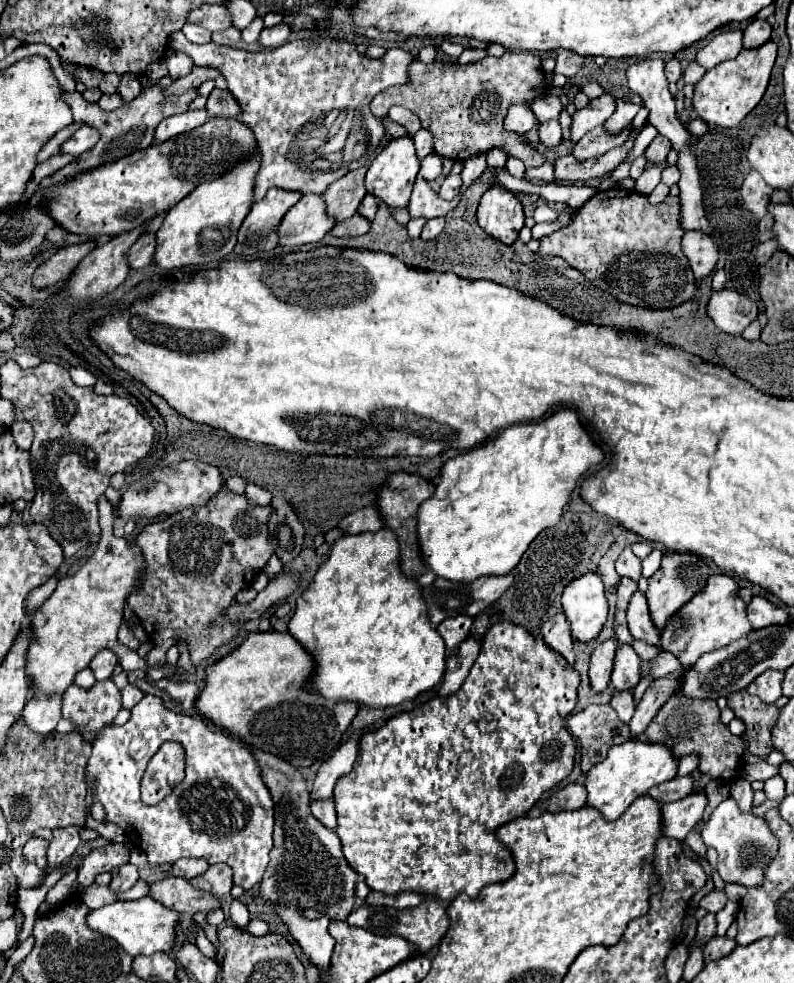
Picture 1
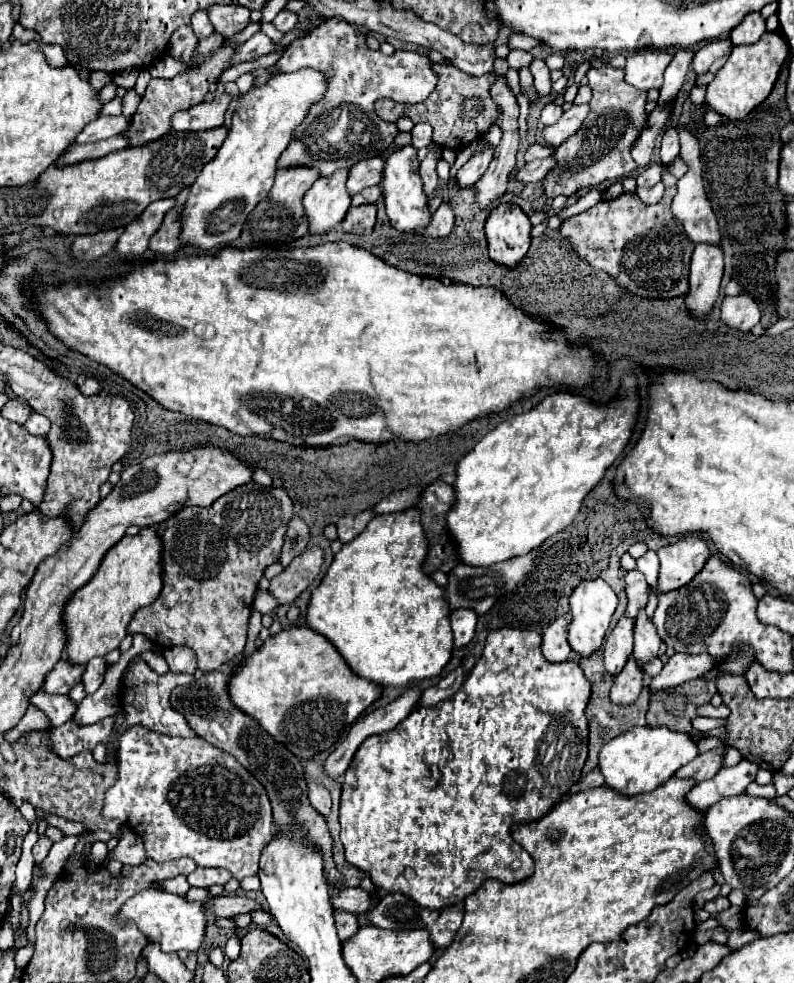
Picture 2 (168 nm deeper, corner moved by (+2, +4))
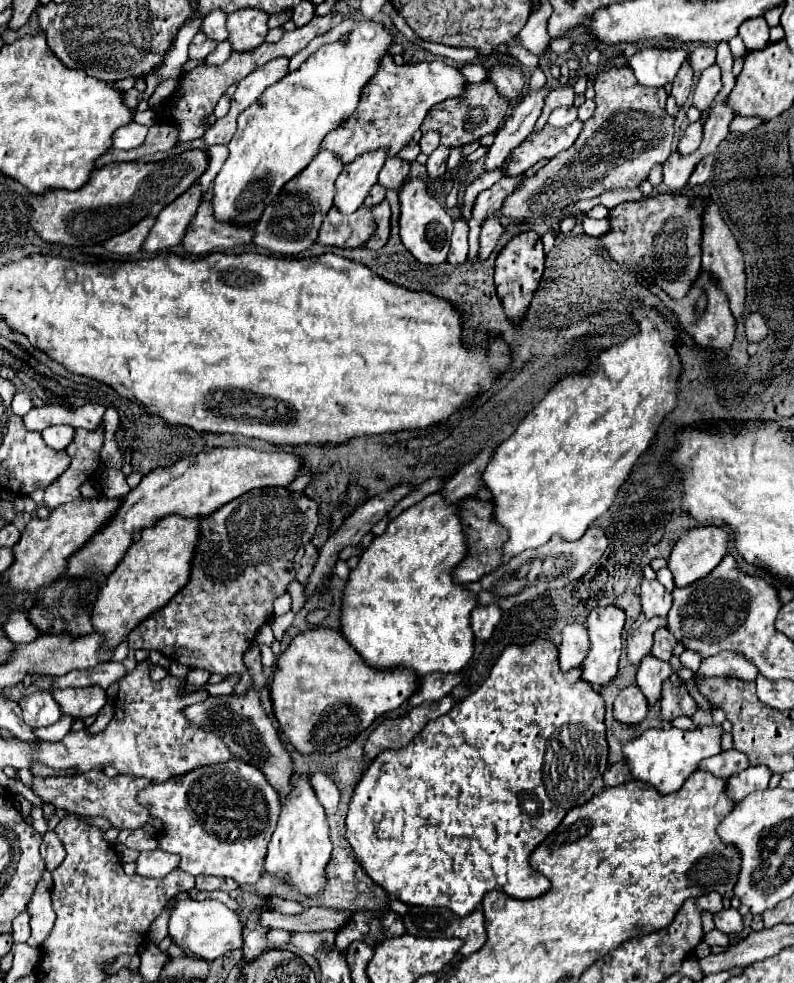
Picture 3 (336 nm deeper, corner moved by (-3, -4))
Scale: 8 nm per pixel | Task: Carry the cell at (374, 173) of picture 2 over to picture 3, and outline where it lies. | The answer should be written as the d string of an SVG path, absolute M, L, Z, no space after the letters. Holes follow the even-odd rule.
M391 157L385 161L377 183L385 189L397 189L397 187L401 187L401 183L407 175L409 175L409 161L403 161L399 157Z

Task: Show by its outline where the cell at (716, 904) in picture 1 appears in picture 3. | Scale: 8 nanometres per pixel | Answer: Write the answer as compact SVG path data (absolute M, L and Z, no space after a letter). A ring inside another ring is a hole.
M723 909L719 913L713 915L713 921L715 921L715 927L727 935L731 933L739 933L743 929L743 921L741 921L741 915L737 909Z

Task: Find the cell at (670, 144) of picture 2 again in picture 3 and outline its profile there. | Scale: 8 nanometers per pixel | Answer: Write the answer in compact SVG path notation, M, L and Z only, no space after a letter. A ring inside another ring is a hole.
M697 121L697 123L691 123L683 135L683 139L679 141L677 145L677 153L679 155L691 155L699 149L699 143L701 143L701 137L703 137L703 125Z

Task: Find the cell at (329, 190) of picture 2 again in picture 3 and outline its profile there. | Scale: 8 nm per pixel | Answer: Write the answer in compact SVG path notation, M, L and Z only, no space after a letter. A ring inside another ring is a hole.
M379 149L361 155L359 159L343 167L335 181L337 193L333 199L333 207L339 209L339 213L351 215L363 205L365 195L369 195L371 187L377 183L377 173L381 171L385 159L385 151Z

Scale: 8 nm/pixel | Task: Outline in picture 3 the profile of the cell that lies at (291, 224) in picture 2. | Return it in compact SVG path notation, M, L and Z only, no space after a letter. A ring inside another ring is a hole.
M321 151L315 161L309 163L307 169L303 169L295 179L291 179L283 191L277 195L277 199L271 201L267 211L263 211L261 219L253 225L253 239L251 243L255 247L267 249L271 253L281 255L297 255L301 251L307 251L319 235L319 227L331 209L331 201L335 195L335 179L341 173L343 163L337 159L337 155L329 151Z

